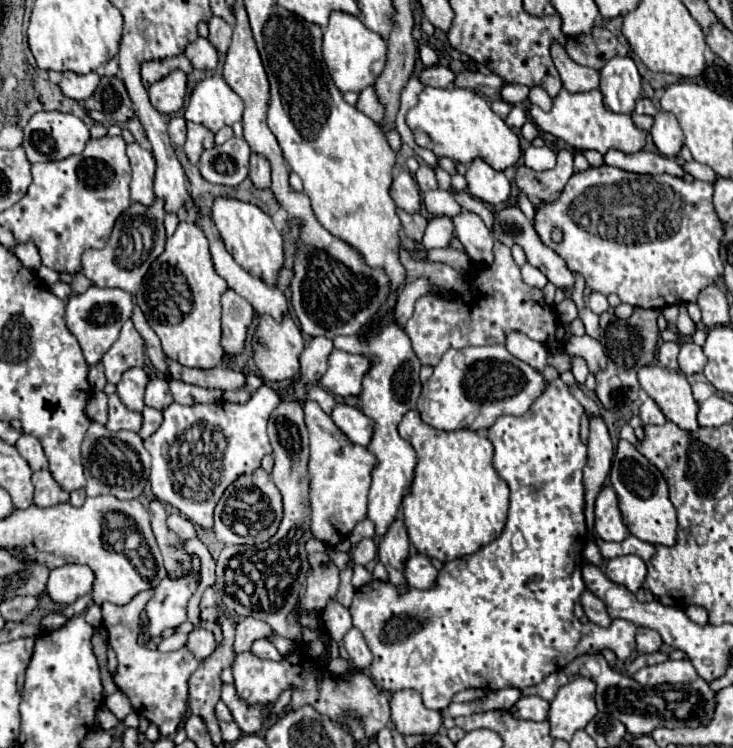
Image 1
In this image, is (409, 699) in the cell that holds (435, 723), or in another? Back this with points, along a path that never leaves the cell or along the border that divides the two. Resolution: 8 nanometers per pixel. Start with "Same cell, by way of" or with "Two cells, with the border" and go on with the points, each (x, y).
Same cell, by way of (428, 726)

